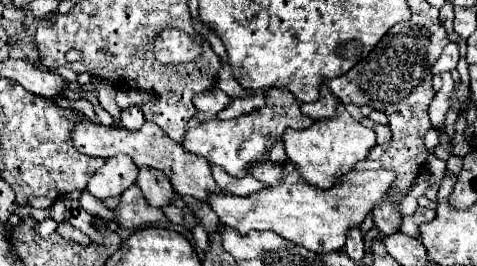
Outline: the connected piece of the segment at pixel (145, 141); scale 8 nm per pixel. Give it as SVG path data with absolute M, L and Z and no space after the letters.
M82 115L82 119L78 119L76 125L72 127L70 139L72 139L72 145L84 155L108 159L108 157L114 157L118 153L124 153L124 155L132 157L132 161L138 167L146 165L146 167L164 171L178 195L192 195L196 199L204 201L208 197L208 193L220 193L218 185L212 179L210 163L204 161L204 157L196 157L194 153L184 151L184 147L178 145L176 141L172 141L158 125L152 125L148 121L144 123L142 129L128 131L124 127L114 127L114 125L106 127L106 125L94 123L94 121L90 121L88 117Z

